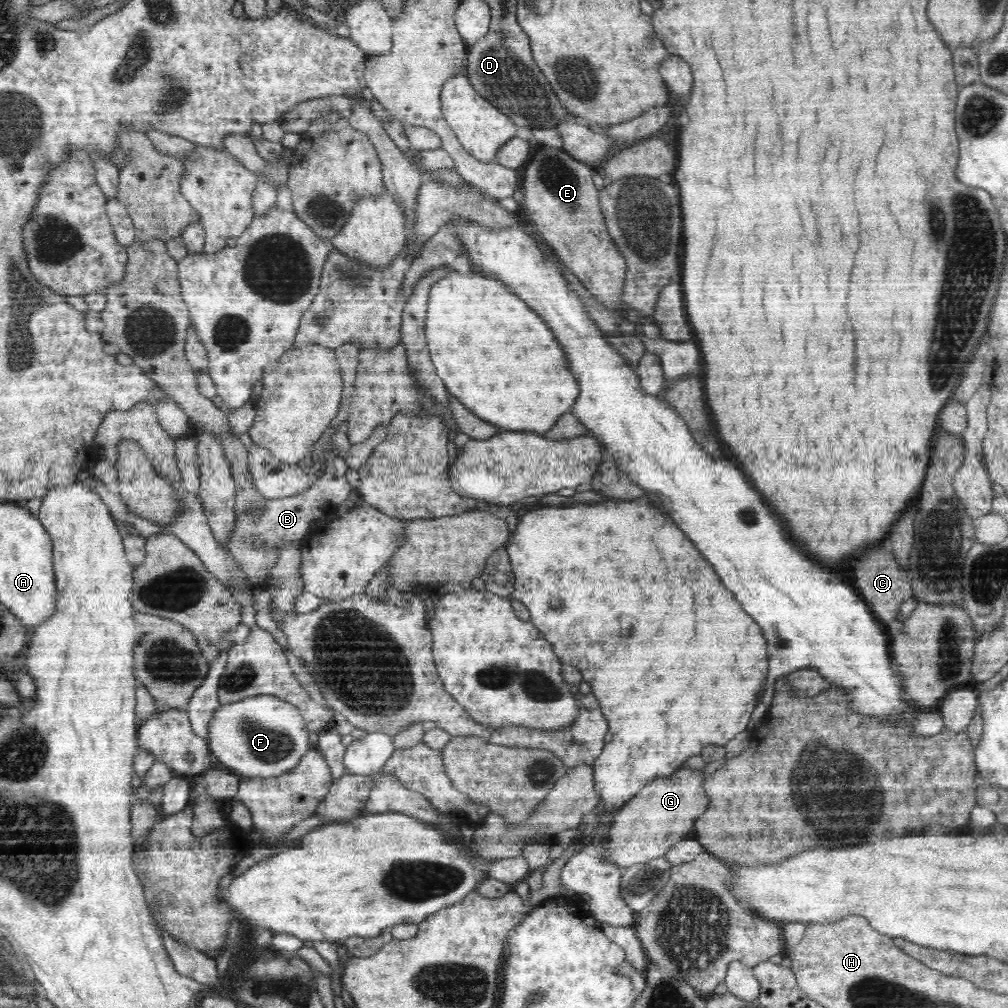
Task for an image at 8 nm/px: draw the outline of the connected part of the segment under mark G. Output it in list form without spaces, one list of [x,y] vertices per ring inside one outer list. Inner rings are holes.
[[[680,770],[670,776],[652,779],[624,804],[614,816],[611,828],[610,860],[625,869],[664,856],[688,832],[695,830],[695,820],[707,810],[711,800],[703,787],[704,774],[698,770]]]

